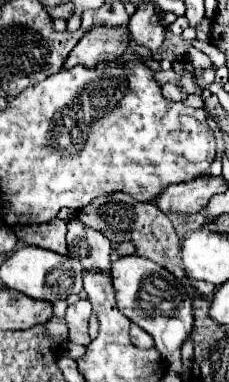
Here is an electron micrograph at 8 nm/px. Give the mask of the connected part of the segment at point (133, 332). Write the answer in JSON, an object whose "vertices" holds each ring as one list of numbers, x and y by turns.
{"vertices":[[132,324,132,326,130,326,130,340,132,340,132,344,136,344,138,348,152,348,152,346,154,346,152,336,150,336,146,330,142,330,138,324]]}

